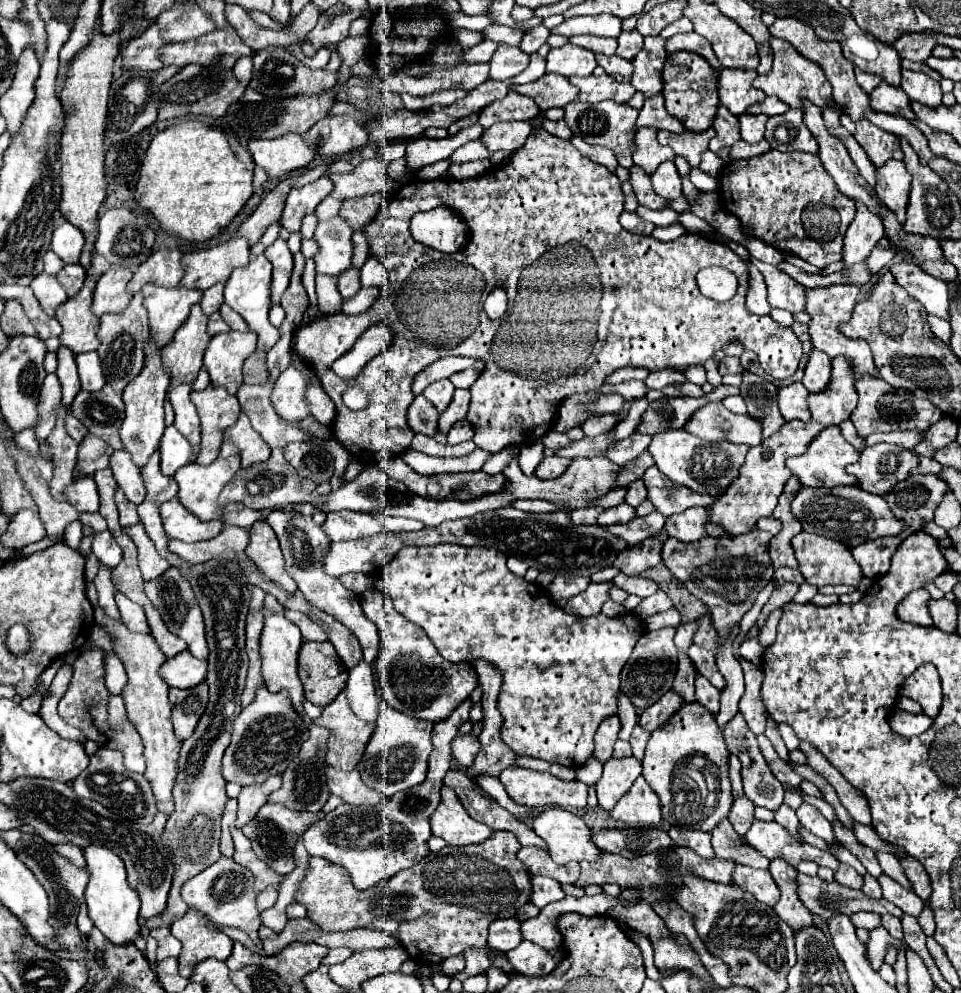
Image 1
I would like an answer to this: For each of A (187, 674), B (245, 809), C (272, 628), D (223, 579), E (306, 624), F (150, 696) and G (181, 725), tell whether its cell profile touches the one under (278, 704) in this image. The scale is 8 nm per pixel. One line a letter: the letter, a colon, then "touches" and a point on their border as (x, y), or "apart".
A: apart
B: touches (262, 782)
C: touches (289, 700)
D: touches (227, 747)
E: apart
F: apart
G: apart

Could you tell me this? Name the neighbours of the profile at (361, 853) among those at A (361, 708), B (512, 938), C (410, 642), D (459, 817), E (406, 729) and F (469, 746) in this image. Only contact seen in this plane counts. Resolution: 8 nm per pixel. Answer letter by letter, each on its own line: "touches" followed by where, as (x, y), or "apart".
A: apart
B: apart
C: touches (452, 712)
D: touches (434, 810)
E: touches (427, 769)
F: touches (451, 747)

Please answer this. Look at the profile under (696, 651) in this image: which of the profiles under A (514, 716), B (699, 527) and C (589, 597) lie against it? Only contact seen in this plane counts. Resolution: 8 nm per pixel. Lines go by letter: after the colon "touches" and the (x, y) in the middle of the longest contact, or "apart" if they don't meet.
A: apart
B: apart
C: apart

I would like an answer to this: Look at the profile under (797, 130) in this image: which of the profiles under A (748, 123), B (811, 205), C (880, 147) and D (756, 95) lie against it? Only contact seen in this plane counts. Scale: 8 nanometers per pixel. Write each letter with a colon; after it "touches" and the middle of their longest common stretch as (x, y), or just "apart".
A: touches (764, 127)
B: touches (793, 150)
C: apart
D: apart

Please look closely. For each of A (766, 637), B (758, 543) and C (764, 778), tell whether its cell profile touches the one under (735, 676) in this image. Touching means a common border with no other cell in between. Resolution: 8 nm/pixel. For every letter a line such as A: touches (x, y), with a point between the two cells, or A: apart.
A: apart
B: touches (727, 639)
C: touches (729, 720)

